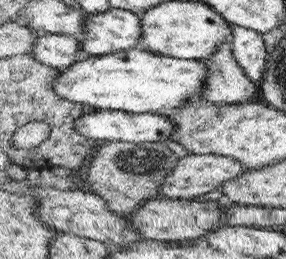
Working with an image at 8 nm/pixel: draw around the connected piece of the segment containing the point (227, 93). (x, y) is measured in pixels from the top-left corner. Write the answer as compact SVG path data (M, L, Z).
M230 43L218 44L216 51L209 57L201 58L207 64L207 78L201 99L212 103L247 103L255 94L255 84L245 75L244 68L236 60Z

